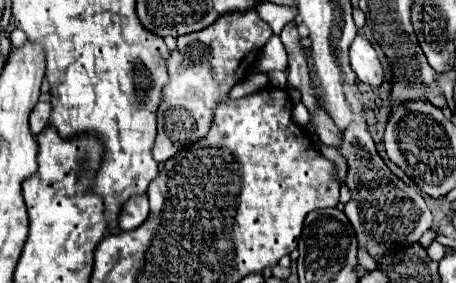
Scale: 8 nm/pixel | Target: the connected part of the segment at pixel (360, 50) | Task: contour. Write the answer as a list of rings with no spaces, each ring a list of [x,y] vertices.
[[[357,36],[351,44],[349,54],[351,54],[351,68],[355,70],[357,78],[369,84],[371,88],[379,88],[385,80],[385,72],[375,48],[363,36]]]

